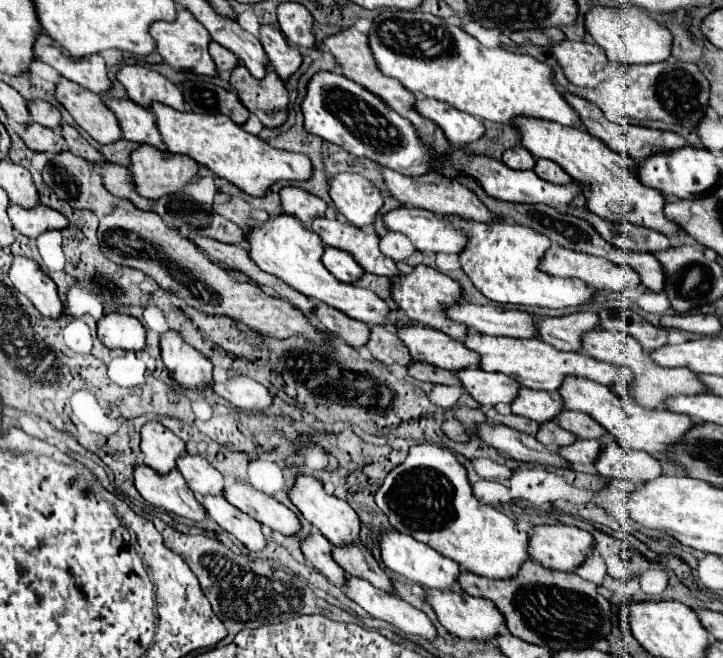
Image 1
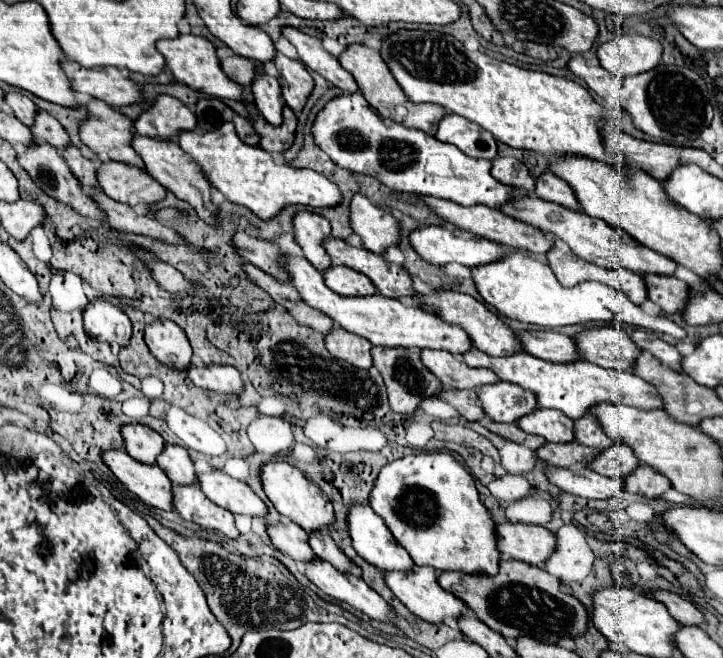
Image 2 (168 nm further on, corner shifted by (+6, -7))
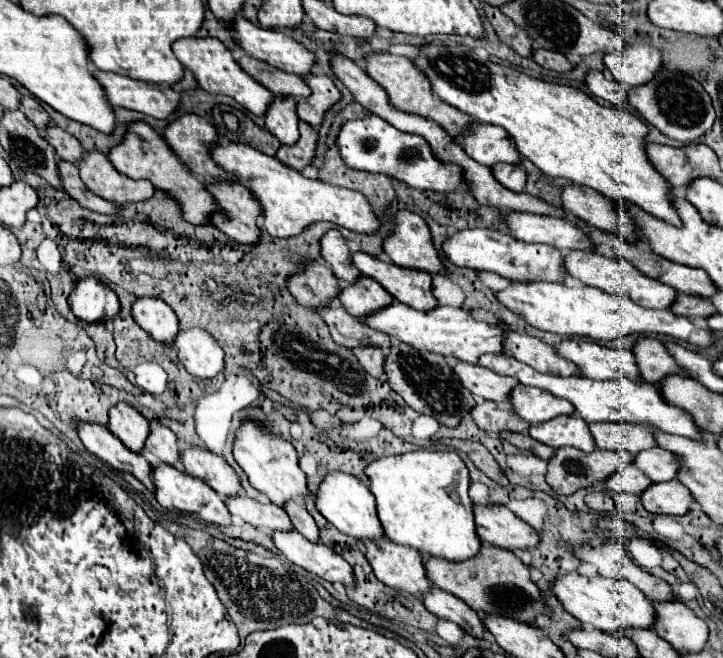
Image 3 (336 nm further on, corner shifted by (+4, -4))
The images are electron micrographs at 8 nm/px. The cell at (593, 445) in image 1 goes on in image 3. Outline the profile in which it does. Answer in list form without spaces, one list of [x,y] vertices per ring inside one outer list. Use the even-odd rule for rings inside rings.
[[[655,447],[655,449],[647,449],[637,453],[633,467],[641,469],[645,475],[649,475],[655,483],[659,481],[671,481],[677,479],[677,471],[679,471],[679,459],[675,453]]]

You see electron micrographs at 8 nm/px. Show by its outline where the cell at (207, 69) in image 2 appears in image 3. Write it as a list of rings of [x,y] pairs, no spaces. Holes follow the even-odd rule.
[[[199,37],[179,39],[173,43],[173,53],[185,67],[189,67],[193,71],[201,89],[205,89],[207,93],[219,93],[219,95],[233,97],[249,113],[253,113],[257,117],[265,117],[275,95],[269,89],[265,89],[261,83],[257,83],[251,75],[247,75],[239,67],[239,63],[233,59],[231,51],[219,39],[211,39],[211,37],[207,37],[207,39],[199,39]]]

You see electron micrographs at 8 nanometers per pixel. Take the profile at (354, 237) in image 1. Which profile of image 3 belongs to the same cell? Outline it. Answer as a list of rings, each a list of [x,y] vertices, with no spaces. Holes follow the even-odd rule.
[[[361,251],[353,253],[353,263],[363,275],[375,279],[387,289],[399,303],[411,305],[419,311],[431,311],[437,307],[437,299],[431,293],[433,277],[429,273],[403,269]]]

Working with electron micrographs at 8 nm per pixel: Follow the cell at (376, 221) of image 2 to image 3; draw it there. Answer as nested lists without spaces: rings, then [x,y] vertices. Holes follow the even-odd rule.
[[[397,211],[389,217],[395,219],[397,227],[395,233],[385,239],[383,249],[395,265],[427,271],[431,275],[447,273],[437,249],[433,247],[431,231],[417,213]]]

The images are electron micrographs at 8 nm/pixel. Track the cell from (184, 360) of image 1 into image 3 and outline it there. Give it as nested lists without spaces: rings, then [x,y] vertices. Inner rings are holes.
[[[139,297],[133,303],[131,315],[135,317],[137,325],[141,325],[155,341],[173,343],[175,333],[179,333],[177,315],[163,299]]]

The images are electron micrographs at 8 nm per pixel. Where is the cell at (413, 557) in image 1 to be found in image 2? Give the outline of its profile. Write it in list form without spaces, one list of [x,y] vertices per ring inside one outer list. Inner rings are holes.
[[[369,506],[349,510],[349,534],[361,558],[383,572],[411,572],[415,568],[409,552],[393,540],[385,522]]]

